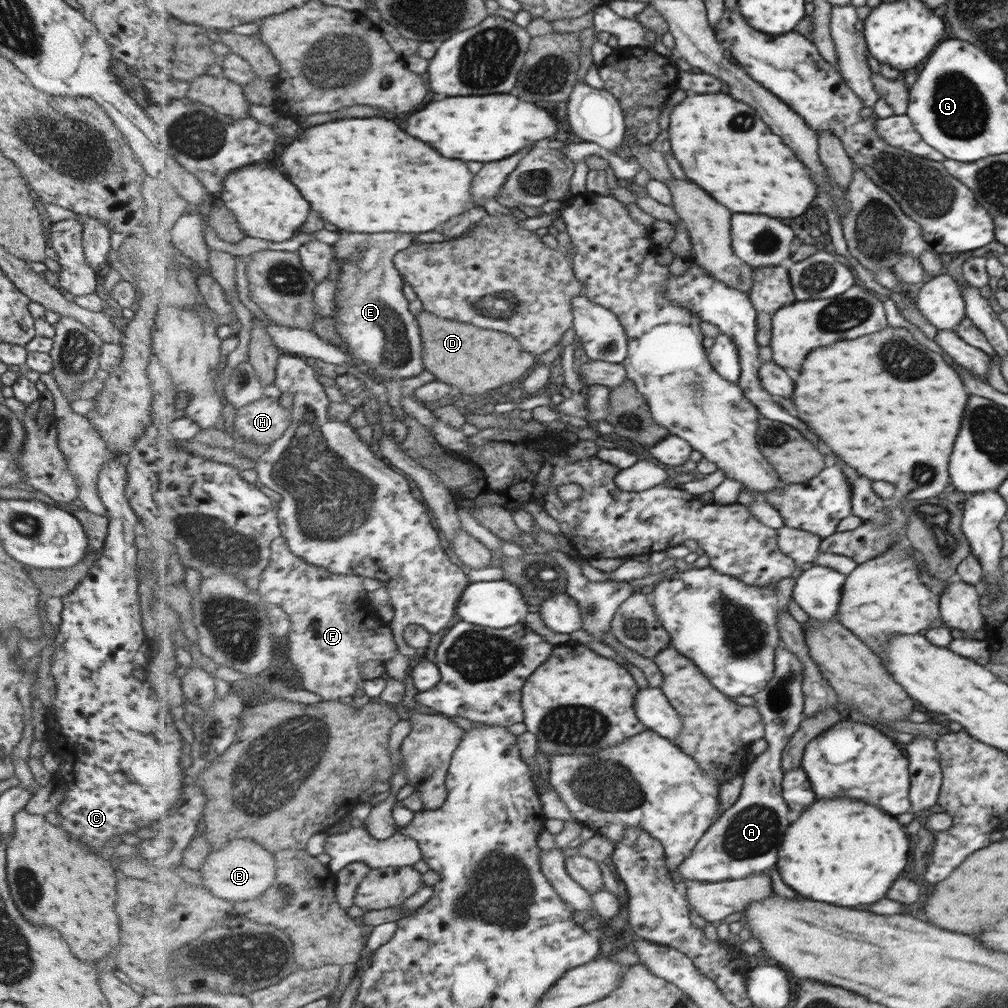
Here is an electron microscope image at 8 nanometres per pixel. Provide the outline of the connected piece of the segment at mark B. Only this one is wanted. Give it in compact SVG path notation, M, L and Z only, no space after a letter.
M239 837L226 842L223 848L210 851L203 870L198 873L201 883L214 896L230 902L245 902L247 898L260 897L275 882L278 864L274 851L266 849L258 841L249 837Z

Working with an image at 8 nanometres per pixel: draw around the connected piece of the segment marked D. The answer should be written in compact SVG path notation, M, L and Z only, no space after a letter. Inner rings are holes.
M425 310L416 316L423 338L424 358L427 356L427 370L431 370L437 380L457 386L465 394L485 394L521 379L523 375L538 365L538 356L526 352L515 340L505 332L483 330L473 324L463 324L455 320L443 320ZM515 340L515 342L513 342Z

